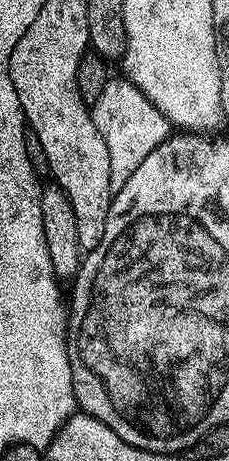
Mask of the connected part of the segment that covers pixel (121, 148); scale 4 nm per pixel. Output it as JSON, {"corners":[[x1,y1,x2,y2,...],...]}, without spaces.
{"corners":[[125,77,110,78,109,83,103,85,99,101,91,104,91,114,95,129,99,129,99,137,103,137,107,145,107,157,111,157,111,189,115,193,127,185,127,177,143,165,151,151,169,138,171,124,168,117]]}

